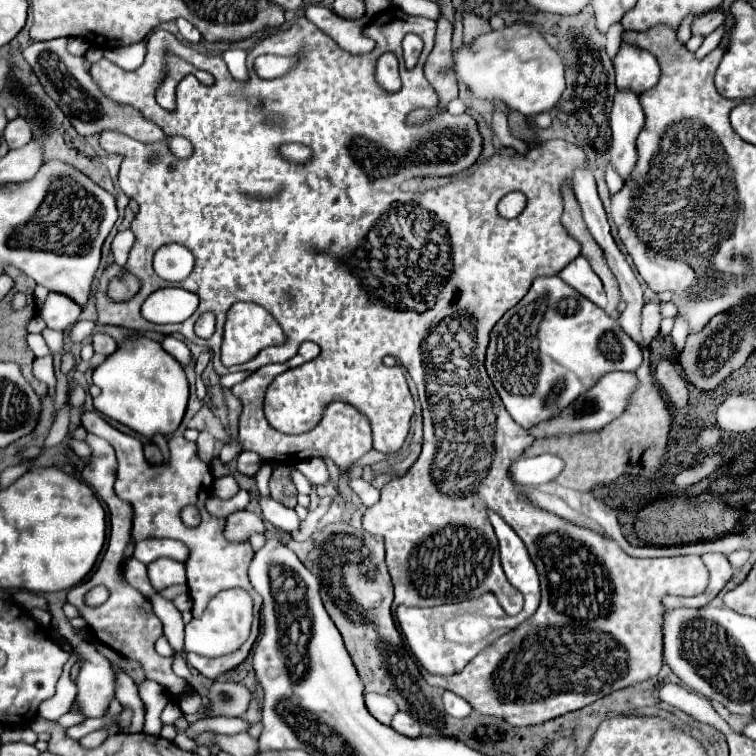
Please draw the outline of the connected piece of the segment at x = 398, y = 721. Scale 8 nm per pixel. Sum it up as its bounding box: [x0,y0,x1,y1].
[390,712,422,738]

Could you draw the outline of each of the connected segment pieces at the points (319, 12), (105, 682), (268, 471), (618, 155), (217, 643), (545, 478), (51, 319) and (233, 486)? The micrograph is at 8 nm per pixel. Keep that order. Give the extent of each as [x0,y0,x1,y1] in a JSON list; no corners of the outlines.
[[305,5,376,54],[72,642,114,718],[255,464,272,497],[610,92,644,182],[184,588,252,658],[510,456,564,486],[40,292,82,332],[214,476,238,498]]

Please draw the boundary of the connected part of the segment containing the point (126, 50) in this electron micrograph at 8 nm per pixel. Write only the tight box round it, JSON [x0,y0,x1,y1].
[104,42,144,70]

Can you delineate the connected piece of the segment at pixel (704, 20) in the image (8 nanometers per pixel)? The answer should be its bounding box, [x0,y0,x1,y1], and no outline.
[692,8,728,36]

